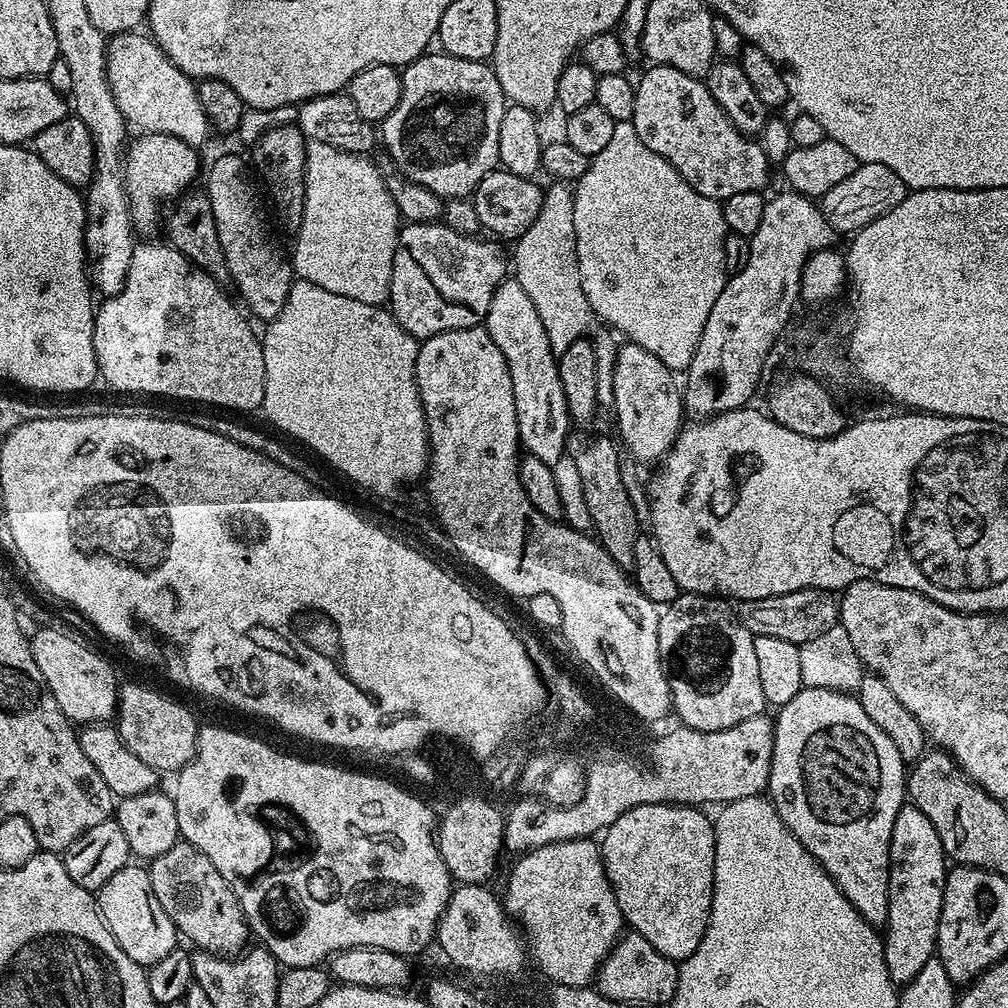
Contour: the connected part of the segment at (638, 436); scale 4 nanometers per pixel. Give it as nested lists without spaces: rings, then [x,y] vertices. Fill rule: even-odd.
[[[624,342],[616,349],[616,361],[614,362],[614,398],[610,402],[610,408],[616,411],[616,428],[620,431],[618,440],[621,445],[640,464],[652,464],[664,459],[664,455],[672,449],[672,443],[679,436],[682,425],[686,420],[684,410],[684,398],[681,385],[676,385],[677,377],[666,365],[650,350],[631,342]]]

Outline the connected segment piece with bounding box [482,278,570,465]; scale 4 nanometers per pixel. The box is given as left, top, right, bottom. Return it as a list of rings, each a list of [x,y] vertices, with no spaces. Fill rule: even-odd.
[[[505,278],[498,290],[494,290],[494,298],[490,298],[490,310],[482,327],[490,334],[490,338],[494,338],[494,346],[502,350],[502,358],[506,358],[506,366],[510,370],[510,382],[514,386],[514,410],[518,414],[518,434],[523,451],[527,455],[542,458],[542,462],[556,465],[566,456],[570,435],[566,394],[562,390],[562,378],[558,378],[556,365],[558,356],[552,351],[550,340],[546,338],[546,330],[542,327],[542,320],[538,318],[534,302],[530,302],[526,290],[522,290],[517,280]]]

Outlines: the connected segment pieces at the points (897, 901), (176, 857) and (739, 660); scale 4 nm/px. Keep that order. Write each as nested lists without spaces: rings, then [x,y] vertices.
[[[905,802],[898,810],[898,818],[894,818],[894,830],[890,834],[890,910],[886,925],[888,933],[885,931],[882,936],[888,976],[897,986],[911,982],[918,970],[933,959],[949,871],[950,864],[938,838],[938,830],[934,830],[934,822],[911,802]]]
[[[181,842],[170,846],[166,854],[158,854],[147,865],[150,886],[154,886],[154,898],[162,902],[162,910],[170,914],[176,923],[177,933],[196,943],[201,952],[217,956],[233,957],[245,951],[250,940],[250,929],[244,919],[244,911],[226,878],[214,870],[214,862],[202,854],[193,844]]]
[[[682,594],[667,605],[658,622],[658,654],[668,679],[672,712],[683,727],[726,730],[765,711],[754,638],[727,599]]]

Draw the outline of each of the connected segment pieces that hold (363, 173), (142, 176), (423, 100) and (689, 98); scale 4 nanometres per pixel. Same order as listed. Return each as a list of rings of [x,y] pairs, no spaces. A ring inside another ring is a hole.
[[[311,141],[306,150],[306,170],[304,171],[304,213],[300,228],[294,233],[296,245],[290,248],[290,259],[292,261],[293,273],[299,279],[306,282],[314,282],[314,286],[322,286],[322,290],[330,290],[330,294],[342,294],[342,298],[354,298],[354,302],[366,302],[367,304],[378,304],[381,306],[388,304],[390,294],[390,282],[392,281],[392,267],[394,266],[394,250],[396,240],[400,237],[402,227],[402,217],[394,206],[394,198],[388,189],[388,181],[385,173],[380,173],[371,164],[367,155],[355,155],[350,152],[343,152],[342,149],[335,149],[325,142]]]
[[[149,132],[140,134],[129,143],[126,149],[124,175],[128,189],[128,209],[132,215],[132,227],[137,233],[152,232],[156,223],[161,223],[159,216],[160,203],[164,199],[175,201],[181,194],[187,193],[193,187],[196,175],[201,175],[202,164],[196,157],[197,149],[193,145],[182,142],[170,134]],[[157,148],[160,153],[156,153]],[[192,184],[192,185],[191,185]]]
[[[432,50],[418,57],[417,60],[407,61],[407,63],[403,65],[400,77],[402,78],[402,98],[398,98],[398,106],[394,106],[394,110],[390,110],[390,114],[378,128],[379,139],[381,141],[384,139],[385,150],[388,151],[389,158],[396,163],[395,171],[410,182],[420,184],[423,188],[429,188],[435,196],[441,198],[471,197],[472,193],[476,191],[478,182],[482,182],[482,178],[486,178],[486,174],[493,172],[497,165],[500,164],[499,138],[503,120],[506,115],[506,108],[504,108],[504,104],[506,105],[506,97],[496,77],[496,69],[482,60],[454,58],[453,56],[444,55],[443,51]]]
[[[652,64],[635,86],[631,121],[638,138],[658,158],[666,158],[698,194],[723,202],[734,194],[767,189],[770,165],[762,146],[751,135],[737,132],[703,79],[665,64]]]

